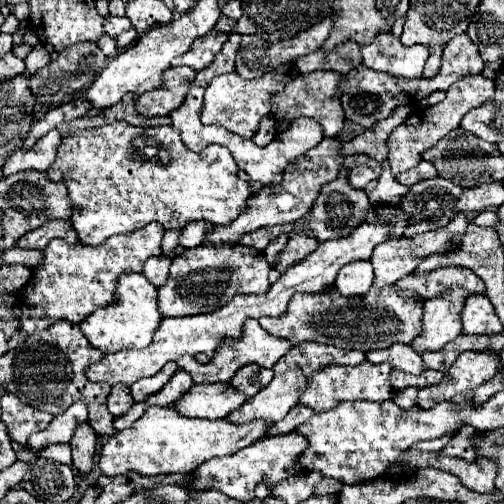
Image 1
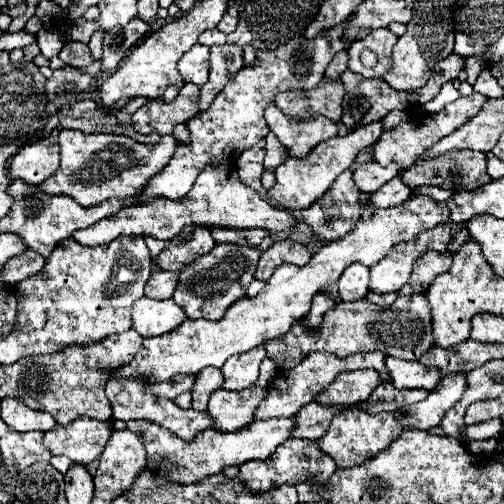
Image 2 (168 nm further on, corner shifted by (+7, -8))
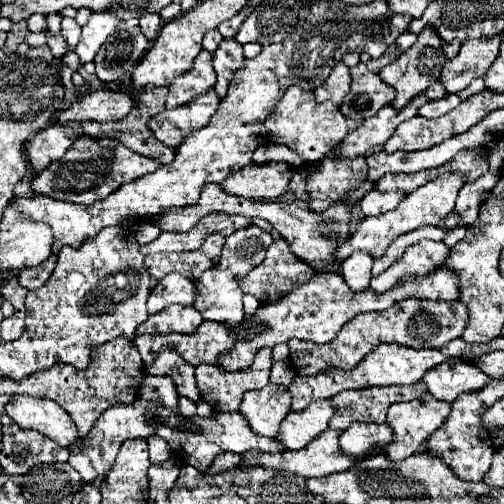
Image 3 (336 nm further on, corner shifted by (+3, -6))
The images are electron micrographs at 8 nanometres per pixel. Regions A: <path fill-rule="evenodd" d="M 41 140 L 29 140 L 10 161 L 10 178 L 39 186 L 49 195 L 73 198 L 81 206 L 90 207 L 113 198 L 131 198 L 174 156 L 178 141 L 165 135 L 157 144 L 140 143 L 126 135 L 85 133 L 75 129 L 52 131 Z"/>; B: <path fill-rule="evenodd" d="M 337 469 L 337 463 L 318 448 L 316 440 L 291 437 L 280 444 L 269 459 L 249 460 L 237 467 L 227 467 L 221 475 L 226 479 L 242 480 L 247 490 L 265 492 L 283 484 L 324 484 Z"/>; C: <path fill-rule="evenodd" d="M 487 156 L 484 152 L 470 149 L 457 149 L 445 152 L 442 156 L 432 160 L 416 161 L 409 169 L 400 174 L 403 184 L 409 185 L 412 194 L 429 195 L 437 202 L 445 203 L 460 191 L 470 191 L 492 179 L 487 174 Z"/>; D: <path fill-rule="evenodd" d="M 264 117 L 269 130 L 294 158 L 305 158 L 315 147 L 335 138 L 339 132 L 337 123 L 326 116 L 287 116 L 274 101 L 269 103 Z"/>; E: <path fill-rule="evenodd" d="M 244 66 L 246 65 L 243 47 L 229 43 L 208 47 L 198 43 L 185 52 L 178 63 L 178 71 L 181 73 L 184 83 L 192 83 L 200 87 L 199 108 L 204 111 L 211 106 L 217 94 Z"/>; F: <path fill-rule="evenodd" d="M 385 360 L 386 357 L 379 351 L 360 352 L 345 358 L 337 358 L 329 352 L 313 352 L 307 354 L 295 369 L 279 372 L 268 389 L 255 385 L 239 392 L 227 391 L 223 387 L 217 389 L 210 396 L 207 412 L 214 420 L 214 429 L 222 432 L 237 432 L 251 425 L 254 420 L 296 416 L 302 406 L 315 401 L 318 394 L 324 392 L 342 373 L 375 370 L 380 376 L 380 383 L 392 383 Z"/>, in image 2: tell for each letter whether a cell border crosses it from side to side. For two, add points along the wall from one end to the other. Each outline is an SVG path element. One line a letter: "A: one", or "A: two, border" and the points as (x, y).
A: two, border (58, 132), (57, 146), (60, 157), (58, 168), (38, 185)
B: one
C: two, border (412, 191), (419, 186), (429, 185), (450, 188), (454, 192)
D: one
E: two, border (210, 47), (208, 77), (199, 86)
F: two, border (268, 389), (266, 396), (253, 412), (254, 419)

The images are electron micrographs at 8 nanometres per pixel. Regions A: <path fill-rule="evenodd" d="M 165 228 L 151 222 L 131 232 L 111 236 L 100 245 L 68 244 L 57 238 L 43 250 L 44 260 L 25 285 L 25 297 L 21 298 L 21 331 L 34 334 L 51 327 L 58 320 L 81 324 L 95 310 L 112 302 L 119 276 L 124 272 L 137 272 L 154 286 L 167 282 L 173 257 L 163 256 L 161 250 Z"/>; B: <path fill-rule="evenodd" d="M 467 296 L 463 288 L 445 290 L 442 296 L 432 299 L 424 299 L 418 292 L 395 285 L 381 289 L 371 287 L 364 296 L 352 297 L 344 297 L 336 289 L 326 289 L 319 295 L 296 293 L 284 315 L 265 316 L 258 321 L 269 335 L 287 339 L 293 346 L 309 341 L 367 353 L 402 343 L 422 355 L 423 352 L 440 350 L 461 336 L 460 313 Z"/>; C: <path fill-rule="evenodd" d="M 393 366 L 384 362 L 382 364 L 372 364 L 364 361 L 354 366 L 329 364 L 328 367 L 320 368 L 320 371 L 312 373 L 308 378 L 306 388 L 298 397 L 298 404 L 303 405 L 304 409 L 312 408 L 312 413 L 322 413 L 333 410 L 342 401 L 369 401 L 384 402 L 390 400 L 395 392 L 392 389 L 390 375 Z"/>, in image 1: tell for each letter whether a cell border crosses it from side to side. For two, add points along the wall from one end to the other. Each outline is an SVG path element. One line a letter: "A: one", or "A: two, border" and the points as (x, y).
A: two, border (161, 255), (151, 255), (143, 263), (141, 273)
B: two, border (425, 299), (422, 306), (420, 331), (410, 344)
C: one

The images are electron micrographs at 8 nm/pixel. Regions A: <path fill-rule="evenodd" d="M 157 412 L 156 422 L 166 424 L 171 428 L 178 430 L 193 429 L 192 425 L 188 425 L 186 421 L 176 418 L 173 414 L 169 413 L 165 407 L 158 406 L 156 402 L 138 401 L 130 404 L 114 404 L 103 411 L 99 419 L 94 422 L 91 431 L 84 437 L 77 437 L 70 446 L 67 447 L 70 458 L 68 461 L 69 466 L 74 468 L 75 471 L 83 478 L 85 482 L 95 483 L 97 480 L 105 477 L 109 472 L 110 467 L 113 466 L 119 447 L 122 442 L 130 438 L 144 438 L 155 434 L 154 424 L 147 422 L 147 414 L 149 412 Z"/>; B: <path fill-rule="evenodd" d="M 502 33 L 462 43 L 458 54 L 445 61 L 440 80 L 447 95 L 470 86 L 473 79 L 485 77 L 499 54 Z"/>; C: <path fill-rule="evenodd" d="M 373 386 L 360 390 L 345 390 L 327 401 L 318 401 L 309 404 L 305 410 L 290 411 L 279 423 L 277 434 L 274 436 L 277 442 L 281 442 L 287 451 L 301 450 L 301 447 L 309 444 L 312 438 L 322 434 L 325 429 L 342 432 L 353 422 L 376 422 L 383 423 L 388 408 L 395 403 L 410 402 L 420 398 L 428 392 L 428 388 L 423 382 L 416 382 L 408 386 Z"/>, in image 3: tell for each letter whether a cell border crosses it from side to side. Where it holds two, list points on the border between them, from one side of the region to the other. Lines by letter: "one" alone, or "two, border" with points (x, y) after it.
A: two, border (70, 456), (77, 453), (82, 453), (86, 456), (99, 478)
B: one
C: two, border (330, 399), (333, 415), (328, 420), (328, 428)

